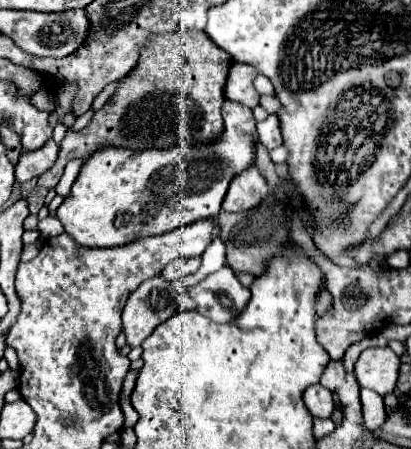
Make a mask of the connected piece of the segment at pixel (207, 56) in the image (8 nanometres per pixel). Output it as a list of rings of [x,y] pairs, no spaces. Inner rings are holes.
[[[177,29],[171,33],[153,33],[141,49],[133,71],[119,83],[117,91],[103,109],[93,115],[89,125],[77,133],[67,131],[55,165],[39,177],[37,185],[53,189],[69,159],[87,159],[91,151],[101,145],[139,151],[149,147],[173,147],[183,141],[191,145],[211,143],[223,131],[223,87],[231,63],[231,55],[215,47],[205,31]]]

